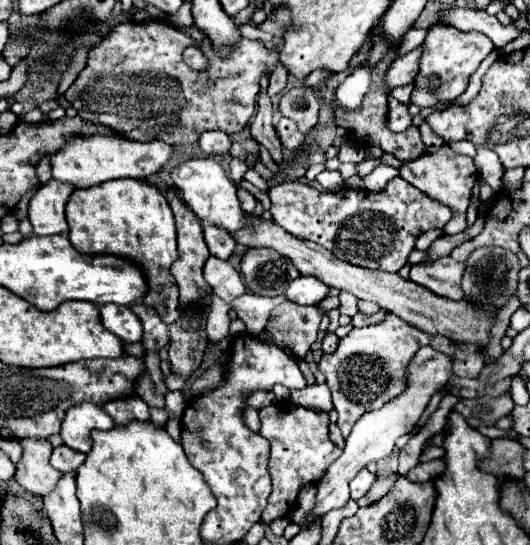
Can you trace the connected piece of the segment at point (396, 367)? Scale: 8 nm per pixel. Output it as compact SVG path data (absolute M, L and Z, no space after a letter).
M388 314L384 322L366 326L366 328L354 328L348 336L344 336L338 344L338 350L334 354L324 354L318 368L326 376L326 384L332 392L334 410L338 412L337 425L346 438L352 430L356 420L364 412L370 412L374 408L380 408L388 400L396 398L406 388L408 380L408 364L412 356L422 348L422 344L432 346L438 352L444 352L452 358L452 370L456 376L476 378L480 370L484 368L480 346L476 344L458 344L446 336L432 336L426 332L420 332L418 328L412 328L410 324L404 324L398 316Z

